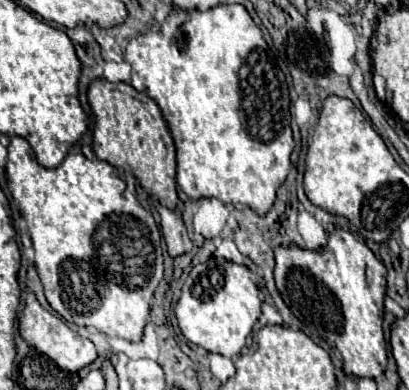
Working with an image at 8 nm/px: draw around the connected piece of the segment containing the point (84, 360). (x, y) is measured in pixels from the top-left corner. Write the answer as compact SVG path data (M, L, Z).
M28 294L26 298L26 304L24 304L24 314L20 318L20 334L26 338L26 342L36 348L38 352L46 354L48 358L52 358L62 370L68 370L68 372L78 372L82 370L84 366L92 364L96 358L98 358L98 352L96 352L96 346L88 340L88 338L82 338L78 336L74 330L70 330L58 316L54 316L52 312L44 310L36 296L34 294Z

